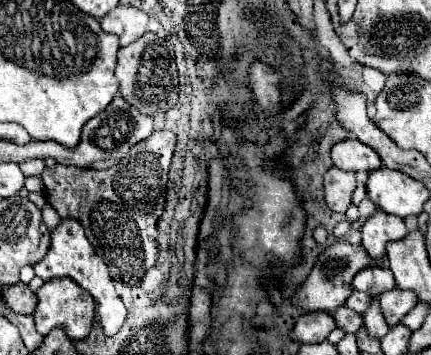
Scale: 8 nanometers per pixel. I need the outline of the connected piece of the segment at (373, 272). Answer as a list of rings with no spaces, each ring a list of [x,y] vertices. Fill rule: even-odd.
[[[370,266],[360,270],[354,278],[352,278],[352,288],[366,292],[370,296],[380,296],[386,290],[396,288],[394,284],[394,276],[388,268],[380,268],[380,266]]]

